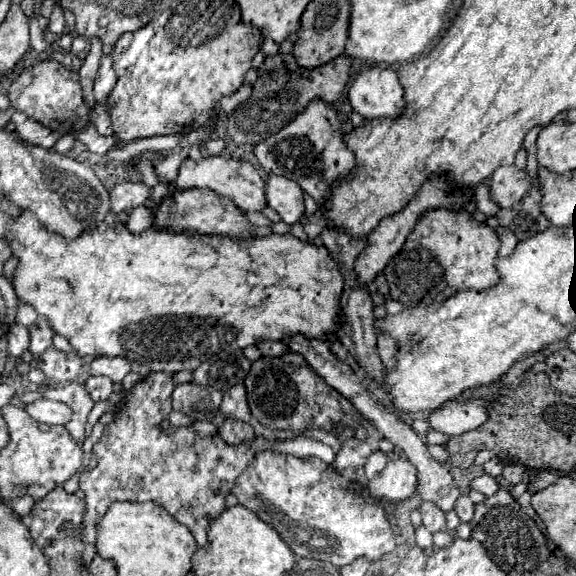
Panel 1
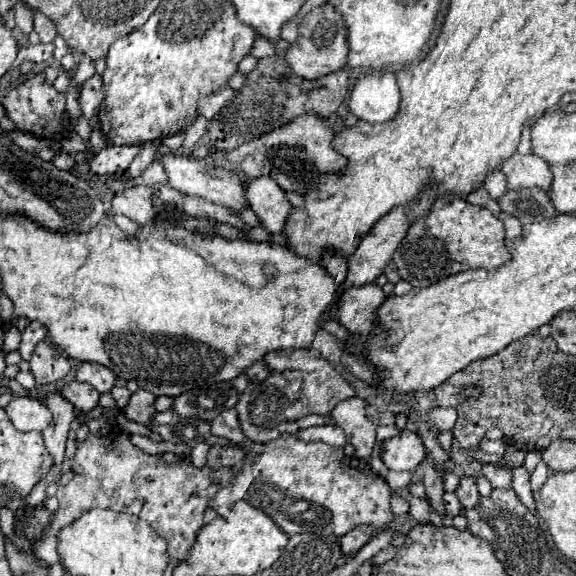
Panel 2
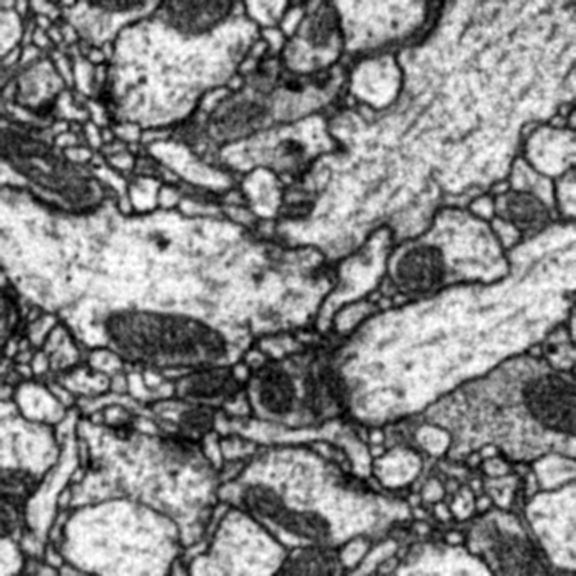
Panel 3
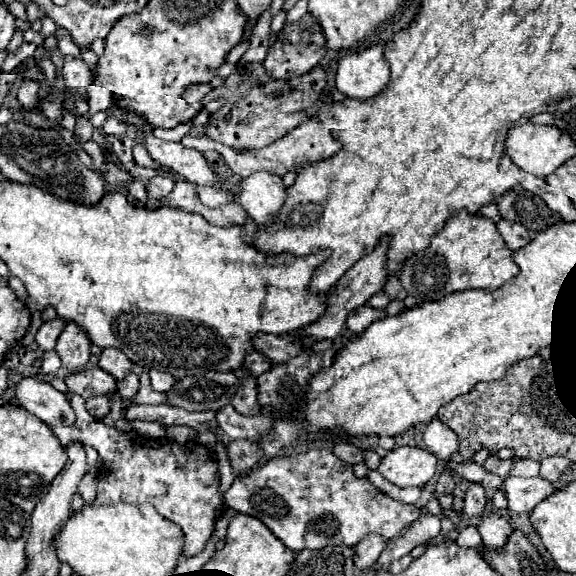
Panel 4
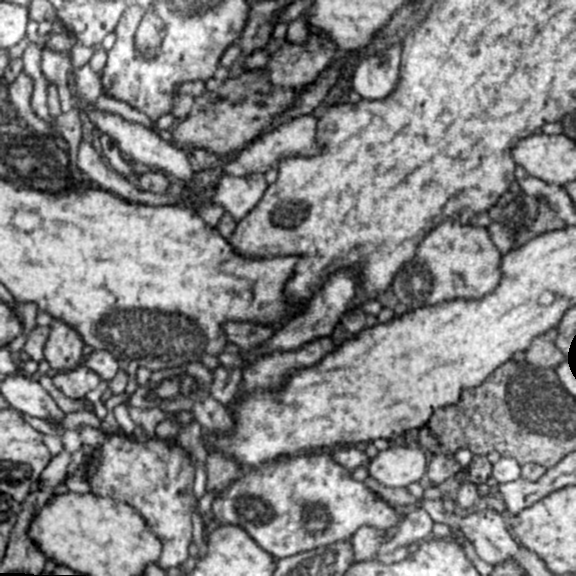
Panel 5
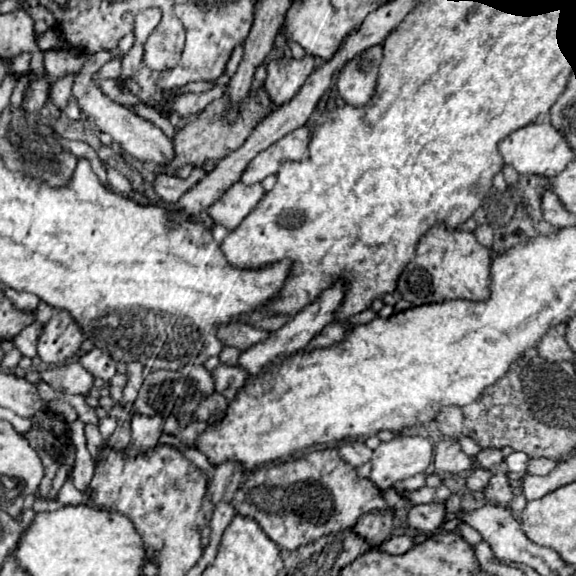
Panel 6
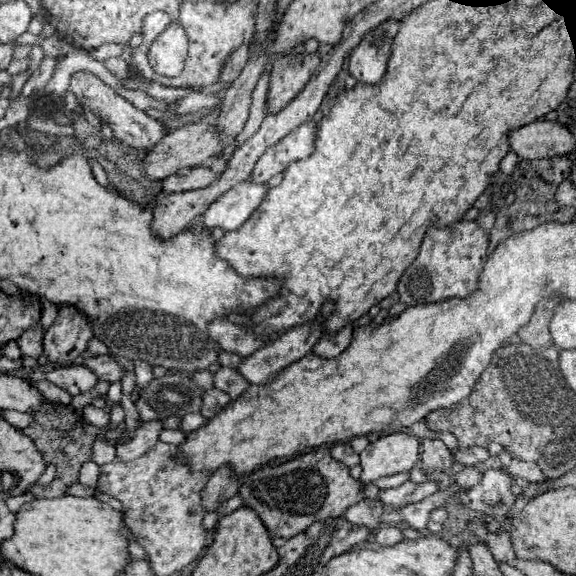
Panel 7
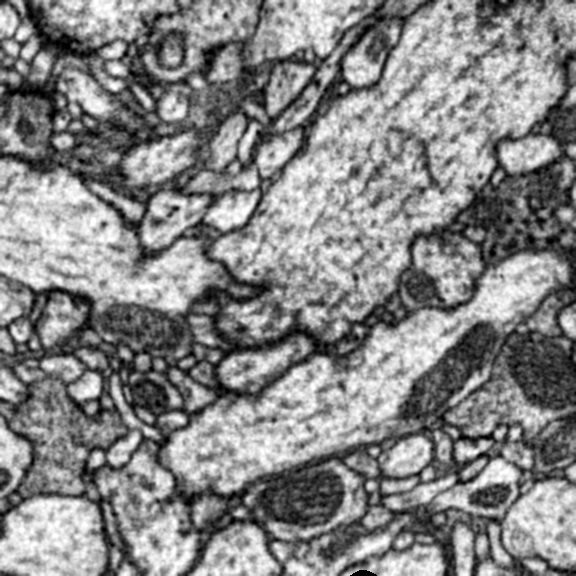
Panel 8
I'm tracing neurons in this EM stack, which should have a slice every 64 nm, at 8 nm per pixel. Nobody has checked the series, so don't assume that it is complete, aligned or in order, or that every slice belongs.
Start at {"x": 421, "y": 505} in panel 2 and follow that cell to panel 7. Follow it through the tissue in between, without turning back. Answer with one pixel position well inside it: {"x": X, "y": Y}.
{"x": 292, "y": 497}

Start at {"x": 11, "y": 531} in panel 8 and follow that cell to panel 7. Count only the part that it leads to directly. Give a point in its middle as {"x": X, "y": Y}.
{"x": 70, "y": 538}

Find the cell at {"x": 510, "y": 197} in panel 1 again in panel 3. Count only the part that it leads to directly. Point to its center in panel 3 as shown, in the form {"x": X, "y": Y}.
{"x": 524, "y": 179}

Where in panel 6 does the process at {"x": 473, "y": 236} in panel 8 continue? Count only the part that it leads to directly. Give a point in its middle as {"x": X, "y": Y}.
{"x": 485, "y": 235}

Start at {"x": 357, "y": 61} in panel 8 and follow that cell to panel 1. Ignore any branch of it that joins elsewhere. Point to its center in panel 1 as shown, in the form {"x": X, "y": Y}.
{"x": 376, "y": 94}

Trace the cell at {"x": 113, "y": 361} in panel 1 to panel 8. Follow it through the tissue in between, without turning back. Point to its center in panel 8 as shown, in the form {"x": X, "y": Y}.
{"x": 93, "y": 358}

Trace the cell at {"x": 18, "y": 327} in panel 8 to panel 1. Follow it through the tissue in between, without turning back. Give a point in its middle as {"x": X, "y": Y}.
{"x": 41, "y": 335}

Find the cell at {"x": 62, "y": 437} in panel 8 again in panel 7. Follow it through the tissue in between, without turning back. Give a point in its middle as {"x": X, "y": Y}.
{"x": 65, "y": 439}

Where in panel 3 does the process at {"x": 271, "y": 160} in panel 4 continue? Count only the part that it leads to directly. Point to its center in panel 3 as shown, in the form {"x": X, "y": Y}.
{"x": 291, "y": 148}

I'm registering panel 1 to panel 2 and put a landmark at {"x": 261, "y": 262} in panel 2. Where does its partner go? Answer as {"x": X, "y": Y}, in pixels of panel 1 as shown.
{"x": 268, "y": 251}

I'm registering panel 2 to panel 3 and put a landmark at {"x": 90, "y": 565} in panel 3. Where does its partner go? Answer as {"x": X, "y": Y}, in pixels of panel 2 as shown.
{"x": 75, "y": 574}

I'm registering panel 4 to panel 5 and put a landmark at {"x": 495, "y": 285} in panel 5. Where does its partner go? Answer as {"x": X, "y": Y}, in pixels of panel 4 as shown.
{"x": 508, "y": 280}

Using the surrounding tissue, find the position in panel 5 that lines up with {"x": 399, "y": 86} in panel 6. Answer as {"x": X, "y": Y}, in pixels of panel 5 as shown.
{"x": 414, "y": 82}

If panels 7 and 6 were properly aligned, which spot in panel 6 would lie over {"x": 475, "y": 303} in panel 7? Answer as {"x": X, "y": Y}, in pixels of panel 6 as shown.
{"x": 481, "y": 312}

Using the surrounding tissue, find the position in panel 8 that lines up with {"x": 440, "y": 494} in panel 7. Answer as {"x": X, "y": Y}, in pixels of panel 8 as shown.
{"x": 446, "y": 494}

